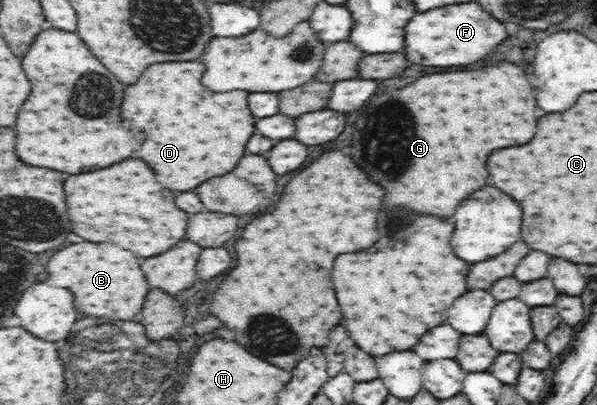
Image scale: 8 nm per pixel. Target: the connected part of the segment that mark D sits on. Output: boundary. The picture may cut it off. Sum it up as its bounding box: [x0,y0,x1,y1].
[122,62,256,192]

